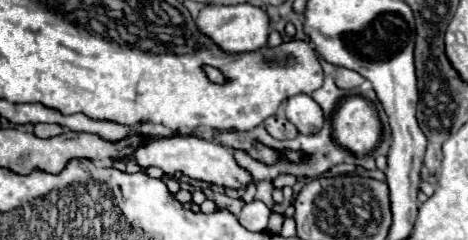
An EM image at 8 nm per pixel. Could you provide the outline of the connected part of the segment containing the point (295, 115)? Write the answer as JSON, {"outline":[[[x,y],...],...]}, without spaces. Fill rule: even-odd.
{"outline":[[[306,93],[294,95],[286,99],[284,105],[286,119],[302,133],[302,135],[312,135],[318,133],[324,125],[324,113],[320,105]]]}

